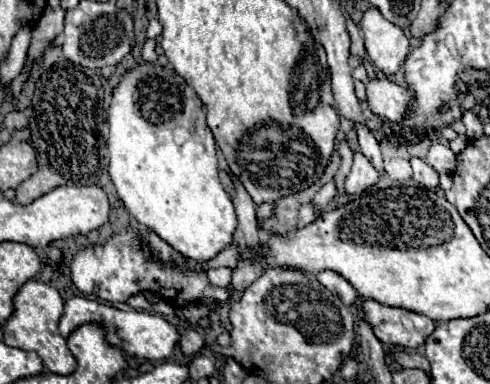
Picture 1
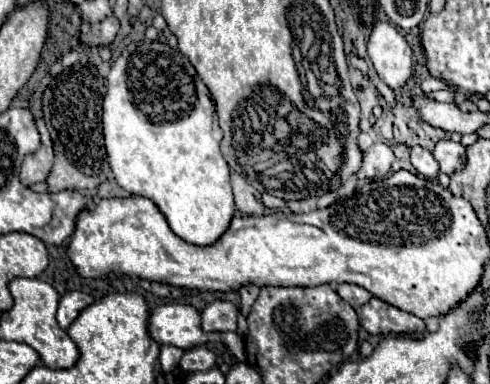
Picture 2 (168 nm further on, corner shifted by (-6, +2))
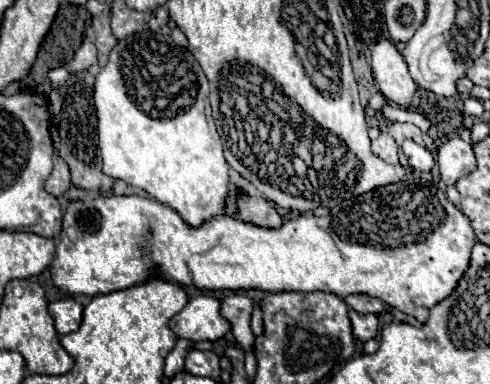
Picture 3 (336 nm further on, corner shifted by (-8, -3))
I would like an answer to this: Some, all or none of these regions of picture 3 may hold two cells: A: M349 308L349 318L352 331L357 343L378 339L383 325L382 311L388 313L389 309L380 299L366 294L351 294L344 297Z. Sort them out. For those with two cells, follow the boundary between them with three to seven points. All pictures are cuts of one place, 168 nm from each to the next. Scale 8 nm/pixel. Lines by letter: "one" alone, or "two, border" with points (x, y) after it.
A: two, border (349, 308), (359, 312), (376, 313), (381, 316)

